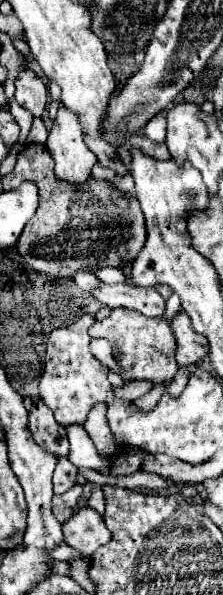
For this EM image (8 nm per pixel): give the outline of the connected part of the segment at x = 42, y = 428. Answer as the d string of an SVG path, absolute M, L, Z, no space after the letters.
M34 401L34 407L28 415L28 431L32 439L46 451L54 455L66 455L68 453L68 439L64 439L62 427L58 427L52 411L42 403Z

